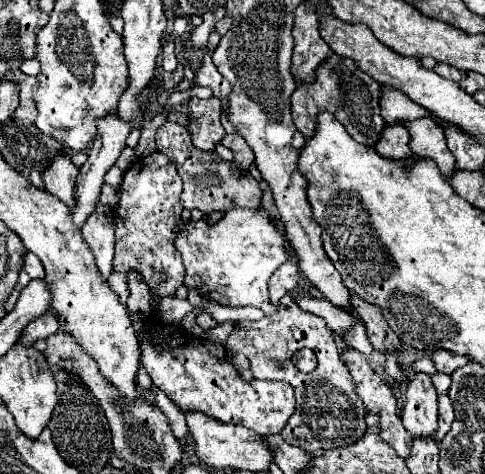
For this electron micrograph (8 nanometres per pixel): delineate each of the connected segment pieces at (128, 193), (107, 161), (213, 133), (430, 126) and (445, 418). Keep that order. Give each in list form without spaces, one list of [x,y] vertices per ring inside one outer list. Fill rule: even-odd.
[[[161,152],[151,154],[149,158],[139,158],[135,160],[129,170],[125,172],[125,180],[123,180],[123,190],[121,190],[121,200],[115,208],[115,260],[113,260],[113,268],[127,274],[131,268],[137,270],[141,274],[141,278],[149,284],[149,288],[159,294],[161,298],[165,296],[175,296],[175,290],[183,284],[185,278],[185,268],[181,262],[179,252],[175,250],[175,230],[179,226],[181,220],[181,212],[183,206],[179,202],[181,196],[181,178],[177,174],[175,164],[171,164],[171,160],[167,160],[167,156],[163,156]]]
[[[117,112],[105,116],[103,120],[99,120],[99,132],[97,132],[97,138],[89,150],[89,158],[87,162],[79,168],[79,176],[77,176],[77,208],[71,210],[71,216],[73,216],[73,222],[75,226],[81,228],[81,224],[89,218],[89,214],[95,210],[95,202],[99,198],[99,192],[101,192],[101,186],[103,186],[103,176],[107,174],[107,170],[115,164],[117,156],[121,154],[121,150],[125,148],[125,138],[127,134],[131,132],[131,126],[123,120],[117,118]]]
[[[211,96],[209,100],[191,98],[187,104],[187,118],[189,118],[189,134],[191,142],[197,150],[203,152],[215,152],[215,146],[223,140],[227,134],[219,116],[221,116],[221,100]]]
[[[419,118],[413,122],[405,124],[409,134],[411,134],[411,150],[417,158],[427,158],[433,160],[437,164],[437,168],[441,170],[441,174],[445,178],[451,178],[451,174],[455,172],[455,158],[451,156],[447,142],[445,142],[445,134],[441,132],[441,126],[437,126],[435,120],[431,118]]]
[[[439,394],[439,430],[437,430],[437,440],[441,442],[443,436],[449,432],[453,422],[453,406],[447,394]]]

